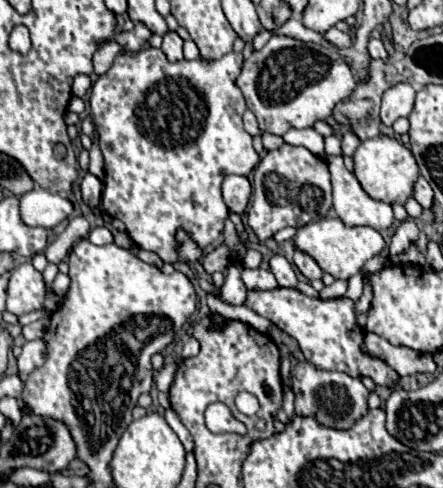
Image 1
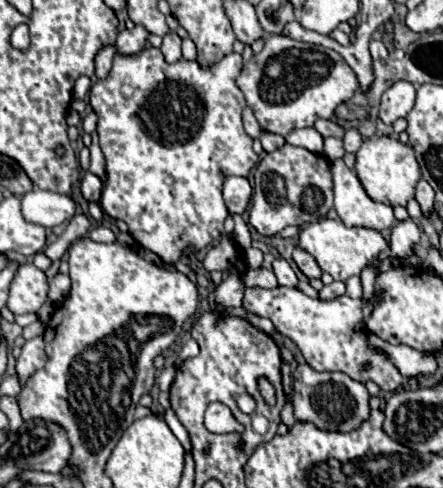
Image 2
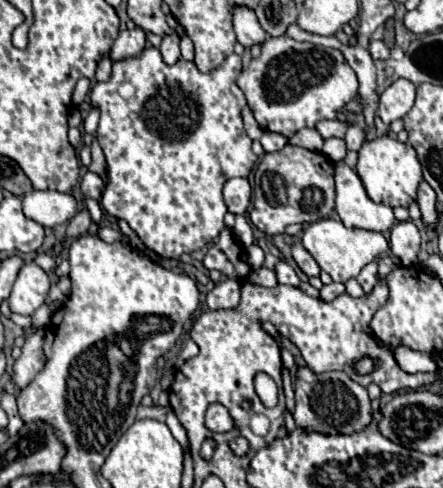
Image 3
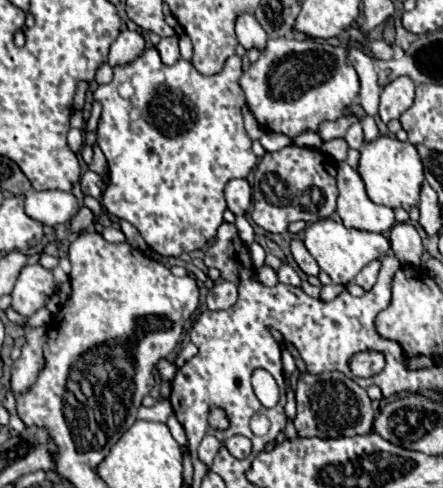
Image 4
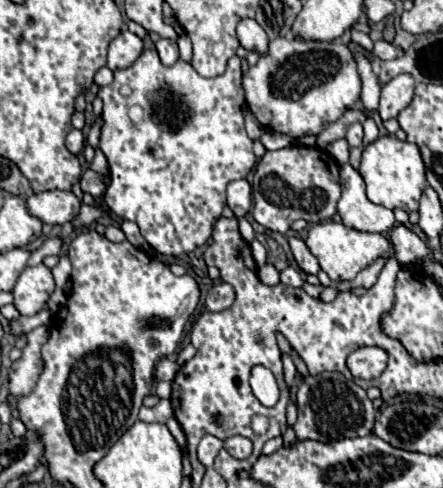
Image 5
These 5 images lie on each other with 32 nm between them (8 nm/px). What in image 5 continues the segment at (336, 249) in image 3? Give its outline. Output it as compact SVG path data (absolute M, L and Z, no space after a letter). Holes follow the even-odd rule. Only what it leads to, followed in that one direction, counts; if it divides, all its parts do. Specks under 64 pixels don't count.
M337 214L326 222L318 222L310 228L306 244L310 252L318 258L320 268L330 276L332 282L342 282L342 280L354 280L356 274L370 266L376 258L384 256L390 248L390 242L382 234L370 234L370 232L360 232L354 228L346 228Z

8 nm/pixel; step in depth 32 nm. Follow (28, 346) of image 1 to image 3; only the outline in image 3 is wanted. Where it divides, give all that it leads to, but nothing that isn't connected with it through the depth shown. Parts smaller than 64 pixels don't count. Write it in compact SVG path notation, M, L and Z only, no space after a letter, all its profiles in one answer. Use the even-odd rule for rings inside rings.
M38 328L36 332L26 336L26 344L22 346L22 354L20 358L14 362L14 386L18 390L24 390L36 376L36 372L40 372L40 368L44 368L44 352L42 352L42 344L44 344L44 328Z

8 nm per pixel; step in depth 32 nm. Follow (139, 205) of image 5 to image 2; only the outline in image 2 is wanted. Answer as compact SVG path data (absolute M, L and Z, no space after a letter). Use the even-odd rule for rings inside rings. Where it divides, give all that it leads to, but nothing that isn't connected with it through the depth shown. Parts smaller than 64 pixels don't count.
M144 48L140 56L116 56L108 78L98 80L90 90L90 104L98 114L100 148L106 156L106 186L100 206L108 216L124 220L132 238L138 240L142 248L158 254L164 262L178 262L188 248L200 250L220 238L228 216L222 200L224 178L248 176L258 164L252 138L242 128L240 114L246 100L236 86L240 70L242 56L236 52L208 70L202 70L198 62L188 60L168 64L158 48ZM122 84L134 88L130 98L120 94Z

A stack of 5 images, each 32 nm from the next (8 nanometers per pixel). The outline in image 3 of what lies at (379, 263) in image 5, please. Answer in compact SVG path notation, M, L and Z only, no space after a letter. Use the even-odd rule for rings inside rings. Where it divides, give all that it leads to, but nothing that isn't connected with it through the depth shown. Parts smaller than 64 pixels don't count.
M370 262L368 266L364 266L362 272L356 276L356 280L364 288L364 292L370 294L372 288L374 288L374 284L376 284L376 280L378 280L378 264L376 262Z

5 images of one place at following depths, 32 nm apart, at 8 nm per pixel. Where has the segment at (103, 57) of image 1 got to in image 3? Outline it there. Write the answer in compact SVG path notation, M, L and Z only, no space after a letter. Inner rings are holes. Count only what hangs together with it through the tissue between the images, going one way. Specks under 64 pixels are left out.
M106 54L100 62L98 62L98 70L96 70L96 80L104 82L112 76L112 64L110 64L110 56Z

